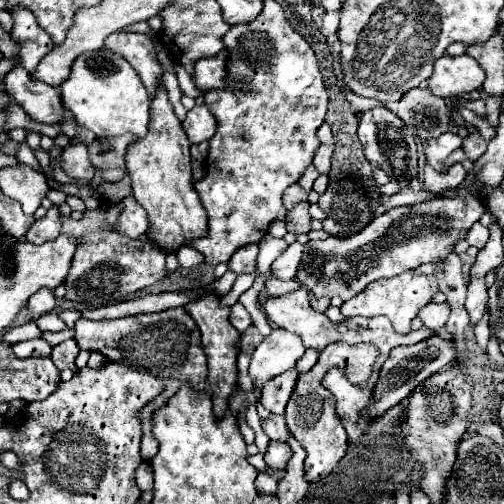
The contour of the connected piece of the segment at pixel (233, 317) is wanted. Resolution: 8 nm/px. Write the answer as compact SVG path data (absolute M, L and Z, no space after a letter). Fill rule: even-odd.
M234 304L234 306L230 308L230 324L232 324L238 332L244 332L244 330L252 324L250 314L246 312L246 308L244 308L242 304Z

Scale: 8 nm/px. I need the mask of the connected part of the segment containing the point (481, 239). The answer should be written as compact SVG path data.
M476 222L476 226L472 226L472 230L468 230L468 242L470 246L476 246L476 248L484 248L486 242L490 238L490 230L486 226L482 226L480 222Z

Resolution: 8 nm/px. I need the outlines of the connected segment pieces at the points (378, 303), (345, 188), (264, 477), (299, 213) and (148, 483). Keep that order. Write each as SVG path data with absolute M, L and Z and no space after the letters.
M408 270L404 274L398 274L392 278L380 278L372 284L368 284L364 292L360 292L352 300L344 302L340 310L346 318L352 318L352 316L364 316L364 318L386 316L386 318L390 318L390 322L398 334L408 334L410 322L416 318L420 306L426 306L428 302L432 302L432 296L434 294L432 294L430 278L424 274L416 274L414 270Z
M346 174L332 178L326 192L320 194L318 206L326 212L322 220L326 234L340 238L354 236L372 222L374 212L370 208L370 196L366 190L360 190L360 186L360 178Z
M260 472L258 478L256 478L256 488L262 496L274 496L276 494L276 484L278 484L278 480L268 472Z
M298 202L292 210L286 214L286 228L292 234L310 232L310 214L308 214L308 202Z
M142 461L135 472L135 480L142 492L153 490L153 472L149 462Z

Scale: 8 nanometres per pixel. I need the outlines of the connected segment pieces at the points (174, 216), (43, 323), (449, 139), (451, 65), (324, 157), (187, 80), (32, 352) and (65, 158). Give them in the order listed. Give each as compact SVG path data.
M164 84L156 86L156 96L150 102L148 134L144 138L134 140L128 146L124 158L128 174L132 178L134 198L148 214L148 238L156 246L174 252L182 244L186 244L188 238L200 238L208 232L206 210L200 204L196 190L192 188L190 142L180 126L180 120L174 114Z
M53 313L45 314L44 316L38 318L35 323L43 332L58 332L66 327L65 323L58 317L58 315Z
M442 134L440 138L434 138L434 140L428 140L424 144L424 152L426 152L426 158L428 158L428 164L440 172L440 174L446 174L446 168L444 168L444 162L448 160L448 156L462 146L462 138L458 134Z
M442 56L438 62L434 62L434 74L428 80L428 88L436 96L450 98L470 94L478 90L482 82L484 70L472 56Z
M324 122L320 128L318 128L318 140L320 140L320 146L318 150L314 152L314 168L320 172L320 174L328 174L330 172L330 158L332 158L332 152L334 152L334 138L332 138L332 132L330 132L330 126Z
M175 63L174 68L183 95L191 98L197 98L202 95L202 91L194 86L191 75L180 64Z
M44 338L18 342L12 346L12 350L18 358L36 358L36 356L50 356L52 354L52 346Z
M82 142L68 144L66 148L62 148L62 154L56 164L76 180L90 180L94 176L94 166L88 158L88 146Z

